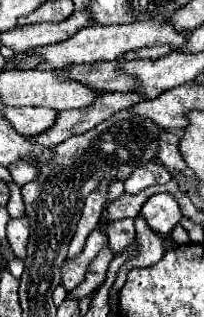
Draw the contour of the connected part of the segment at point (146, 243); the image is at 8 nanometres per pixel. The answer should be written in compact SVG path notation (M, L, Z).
M140 215L137 216L134 223L136 228L136 241L138 242L138 254L136 254L136 258L128 260L128 262L120 268L120 272L118 272L118 276L116 276L116 282L114 282L114 286L112 286L112 296L124 286L126 274L128 274L130 268L156 264L166 252L164 247L166 239L167 241L173 241L170 234L161 236L150 230L150 227Z

